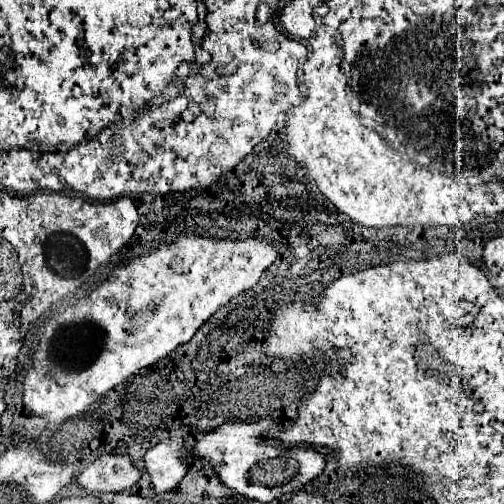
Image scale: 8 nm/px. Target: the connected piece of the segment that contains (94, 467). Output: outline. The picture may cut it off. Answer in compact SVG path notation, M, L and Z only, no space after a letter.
M127 454L123 456L101 456L93 464L89 464L79 476L77 484L95 494L95 492L123 492L137 484L141 472L133 466Z

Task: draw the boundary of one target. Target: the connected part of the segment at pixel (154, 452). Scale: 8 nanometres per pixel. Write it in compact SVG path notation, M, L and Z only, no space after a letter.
M163 440L143 456L143 470L149 474L153 498L169 494L179 486L181 478L187 472L185 462L181 460L183 452L183 446L175 440Z

